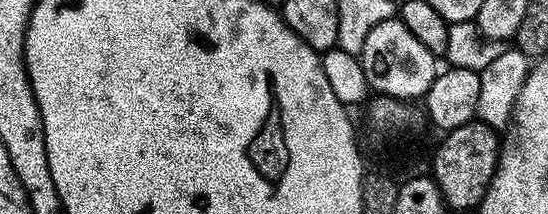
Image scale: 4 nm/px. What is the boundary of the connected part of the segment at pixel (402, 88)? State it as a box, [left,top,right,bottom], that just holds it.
[361,20,437,100]

